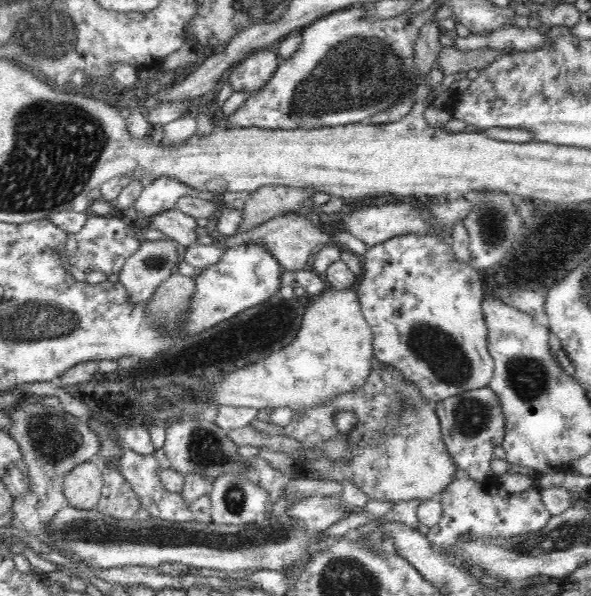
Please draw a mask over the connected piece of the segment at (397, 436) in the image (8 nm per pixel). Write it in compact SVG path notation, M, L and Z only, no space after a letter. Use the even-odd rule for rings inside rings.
M376 357L372 364L368 378L359 389L293 412L283 434L300 442L304 453L332 438L348 440L349 437L351 442L351 457L343 461L332 461L328 457L311 461L296 458L300 464L299 474L302 470L316 470L325 480L350 480L371 500L402 503L440 498L441 492L455 479L458 468L442 438L440 421L430 406L431 400L424 398L420 389L410 379L404 378L404 373L396 367L390 368ZM340 409L352 410L358 416L356 433L340 434L333 417Z

